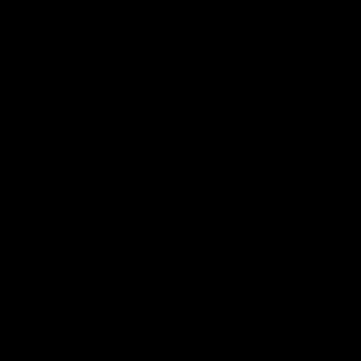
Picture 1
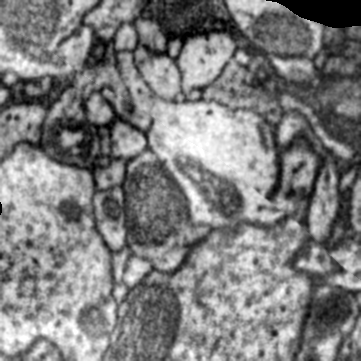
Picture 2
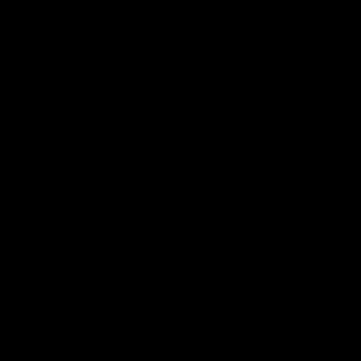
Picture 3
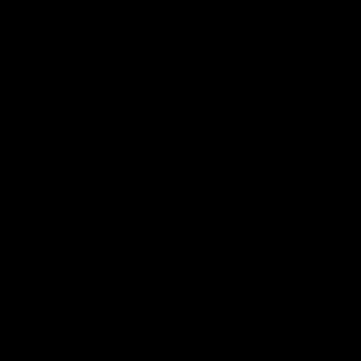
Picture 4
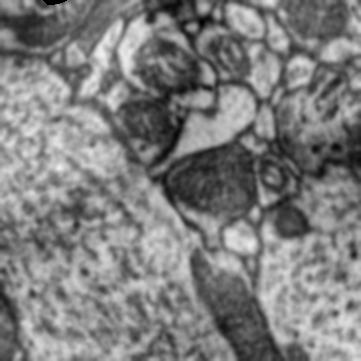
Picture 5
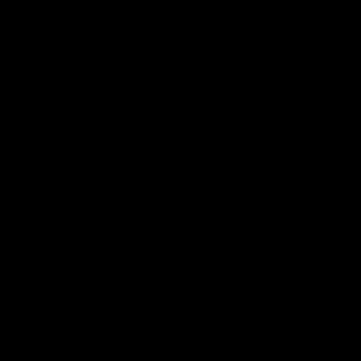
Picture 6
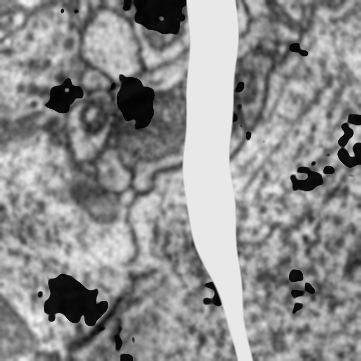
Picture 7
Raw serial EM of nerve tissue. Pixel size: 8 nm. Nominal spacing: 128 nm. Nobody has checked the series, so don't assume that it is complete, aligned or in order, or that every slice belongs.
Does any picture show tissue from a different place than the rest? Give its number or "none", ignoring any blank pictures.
none

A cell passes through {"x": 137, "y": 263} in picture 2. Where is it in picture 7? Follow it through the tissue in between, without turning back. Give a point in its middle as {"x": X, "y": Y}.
{"x": 113, "y": 174}

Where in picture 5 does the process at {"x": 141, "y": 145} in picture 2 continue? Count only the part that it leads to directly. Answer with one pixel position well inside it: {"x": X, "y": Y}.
{"x": 265, "y": 126}

